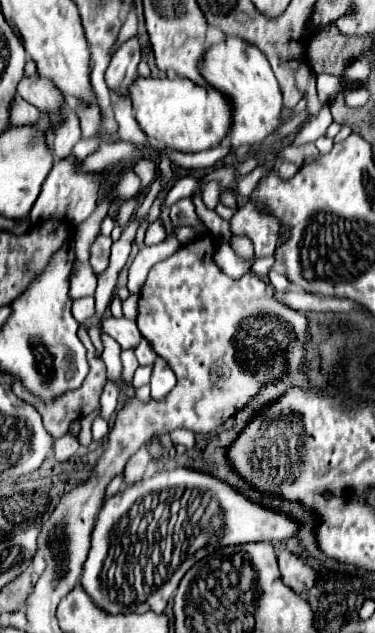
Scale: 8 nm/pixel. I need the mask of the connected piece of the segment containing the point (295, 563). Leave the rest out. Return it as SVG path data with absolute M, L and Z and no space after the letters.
M282 549L278 555L278 565L282 571L282 581L294 591L294 593L306 593L316 583L316 571L310 569L302 559L292 555L290 551Z

